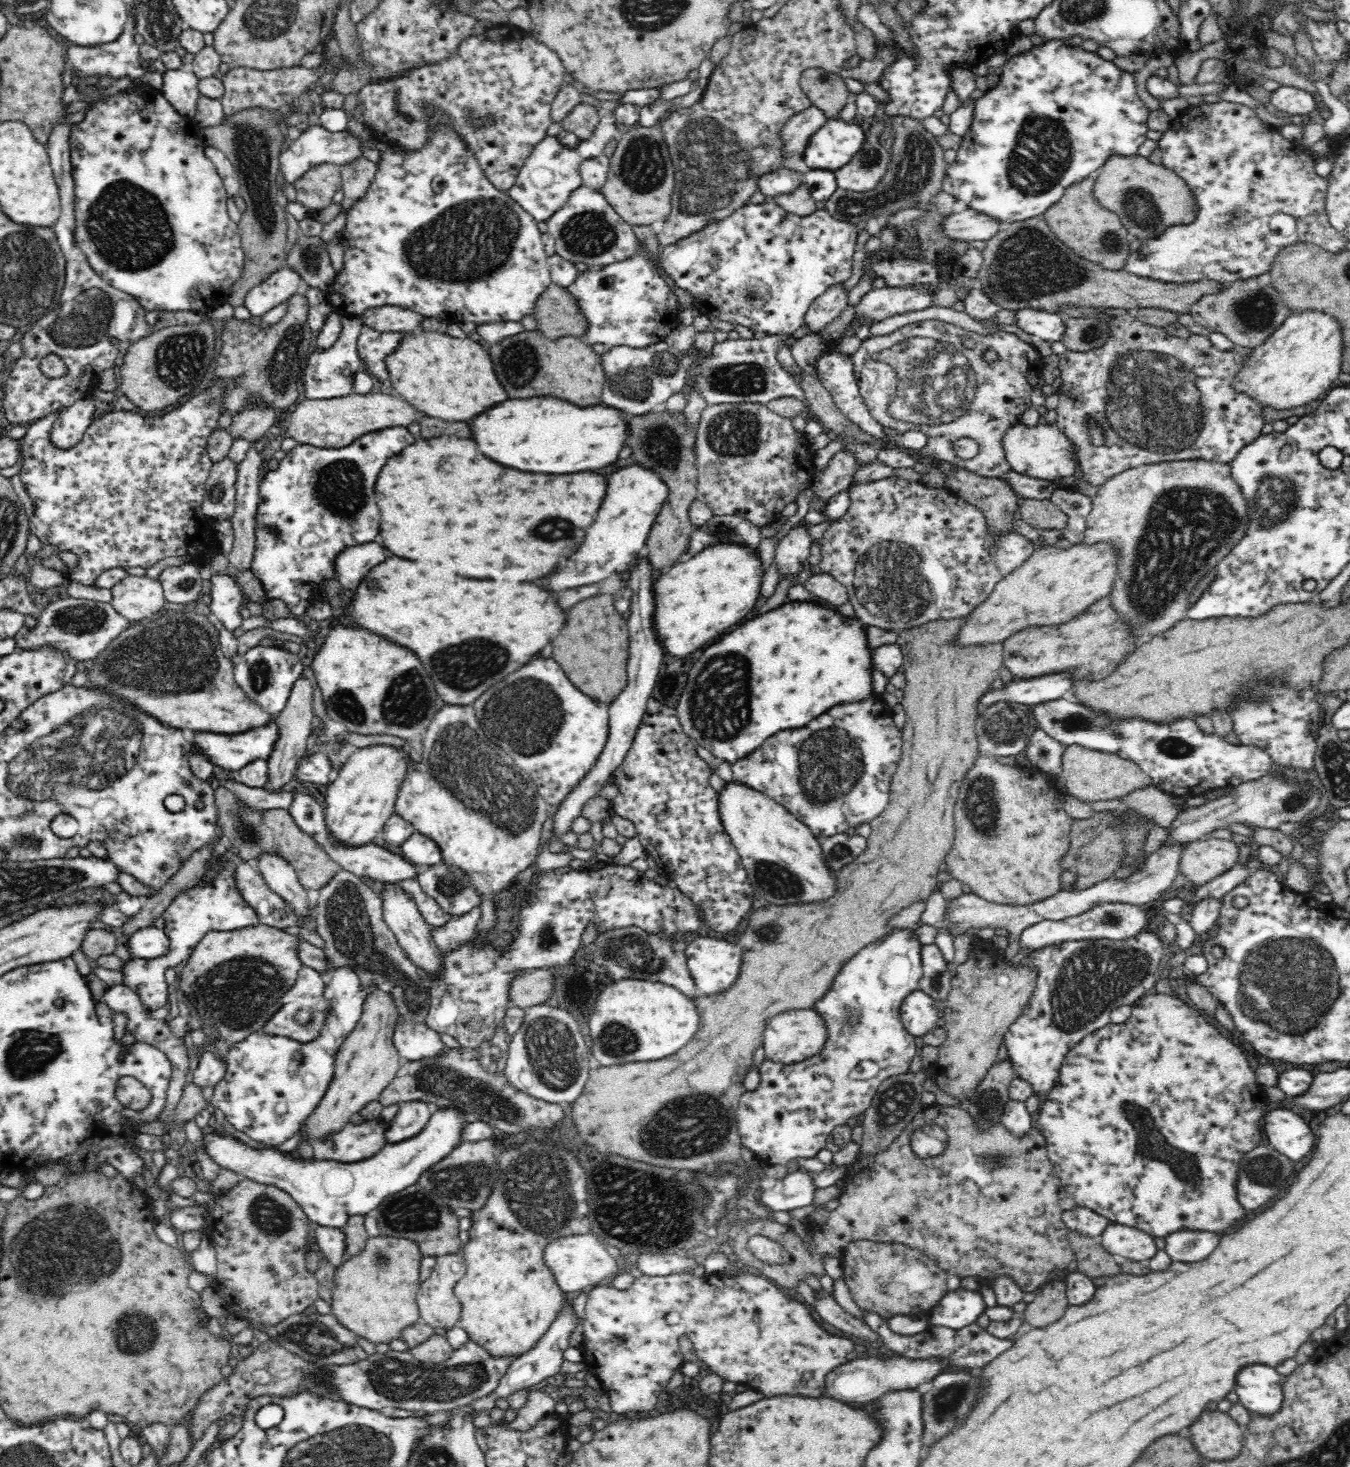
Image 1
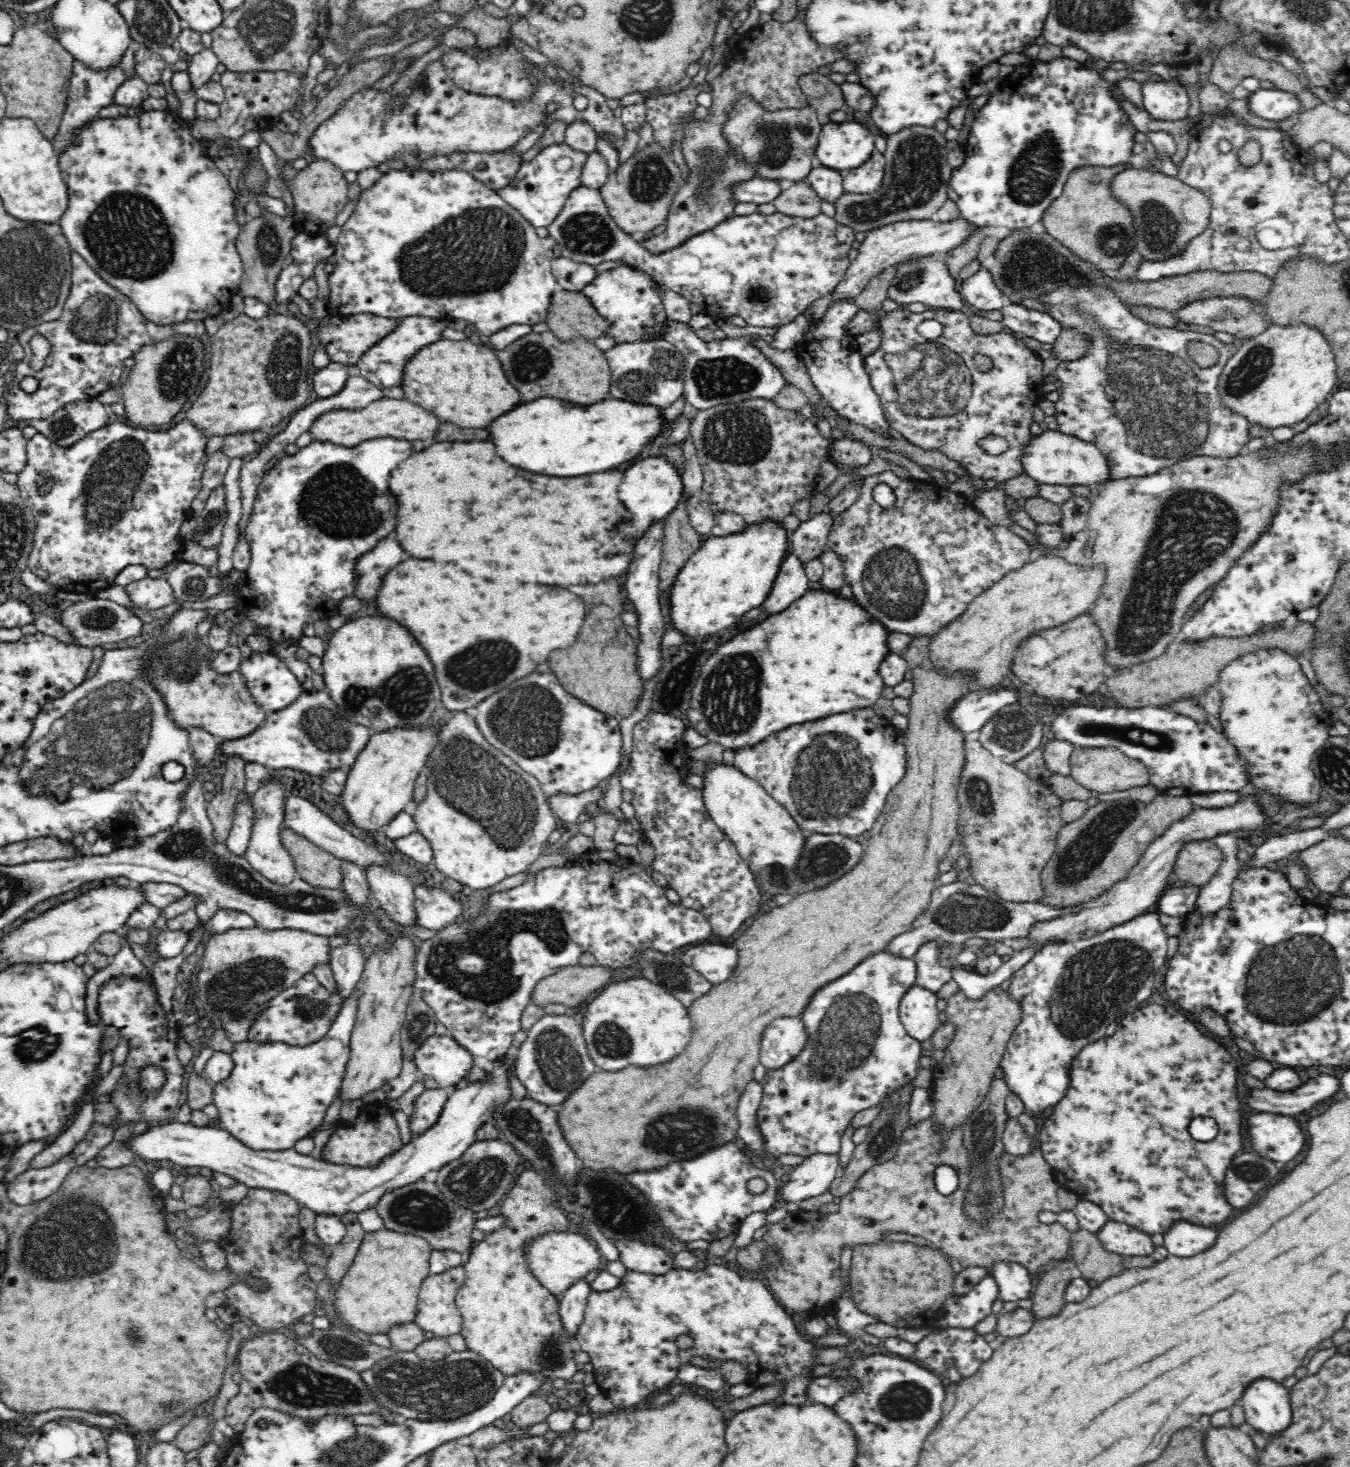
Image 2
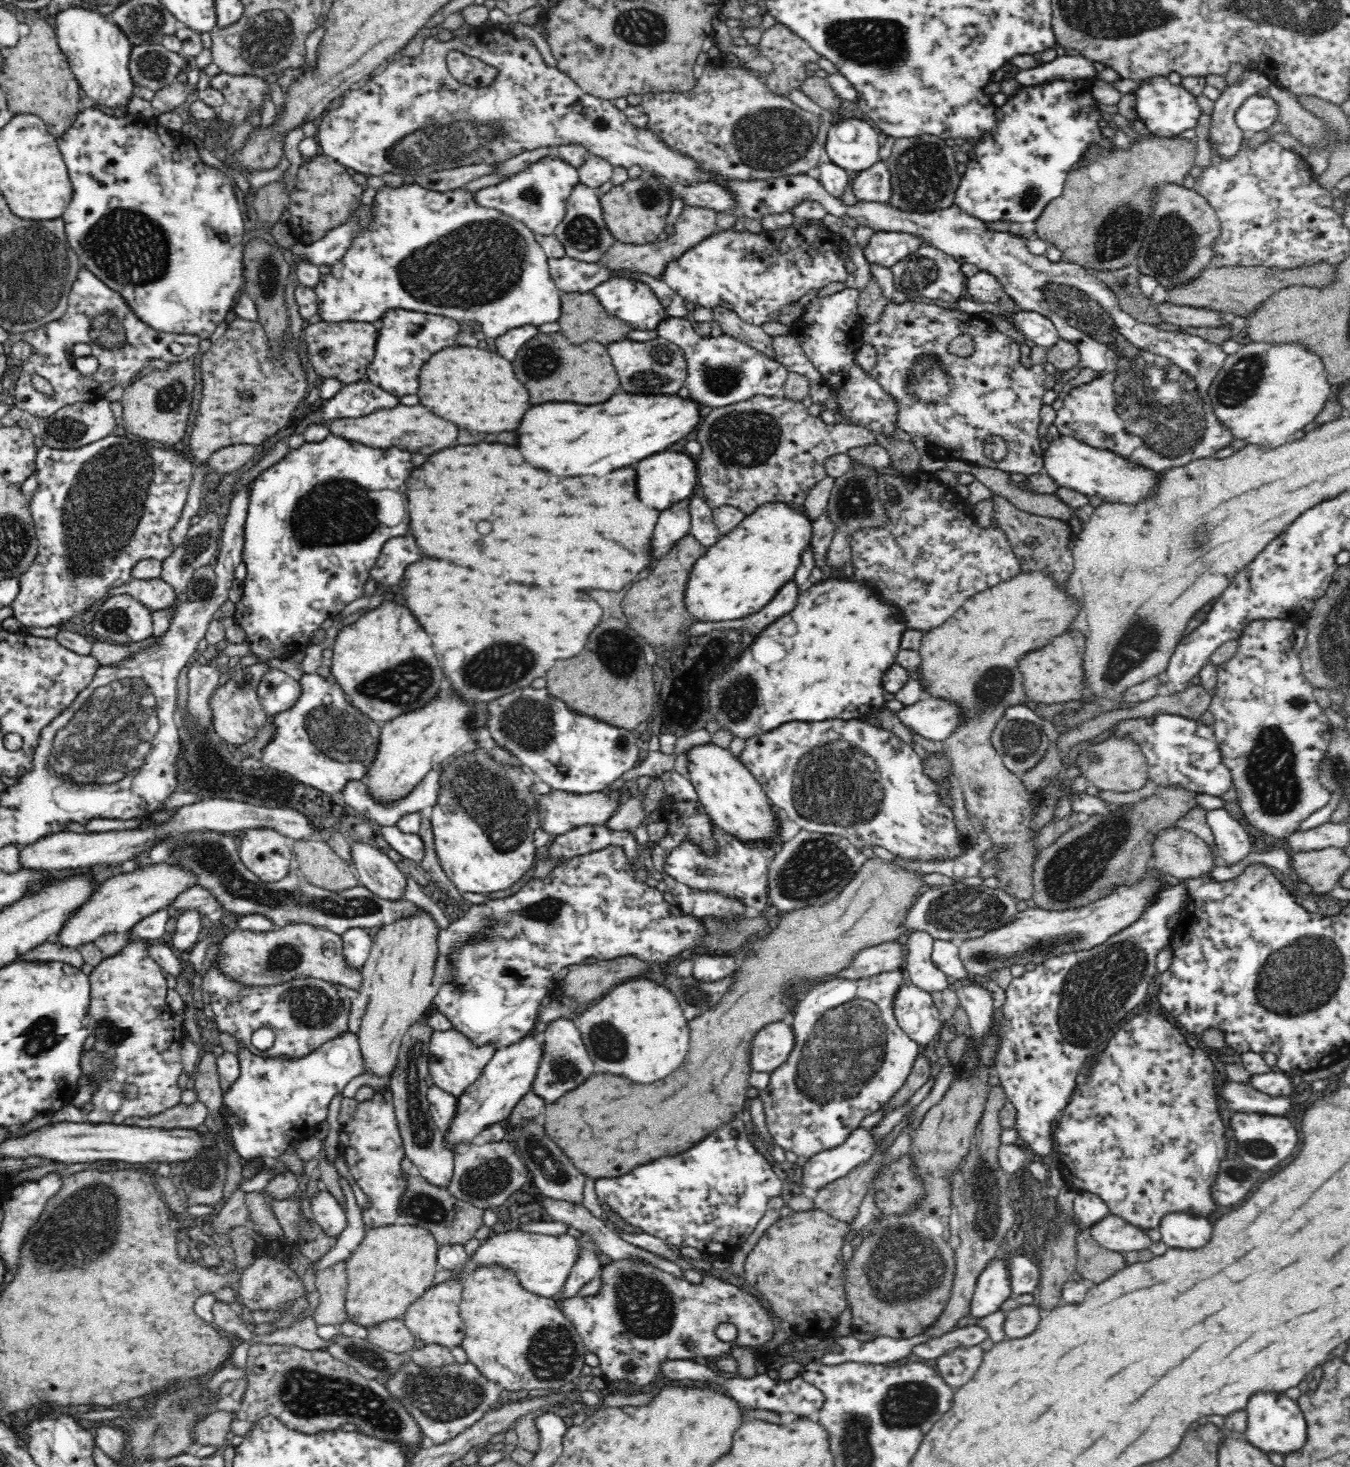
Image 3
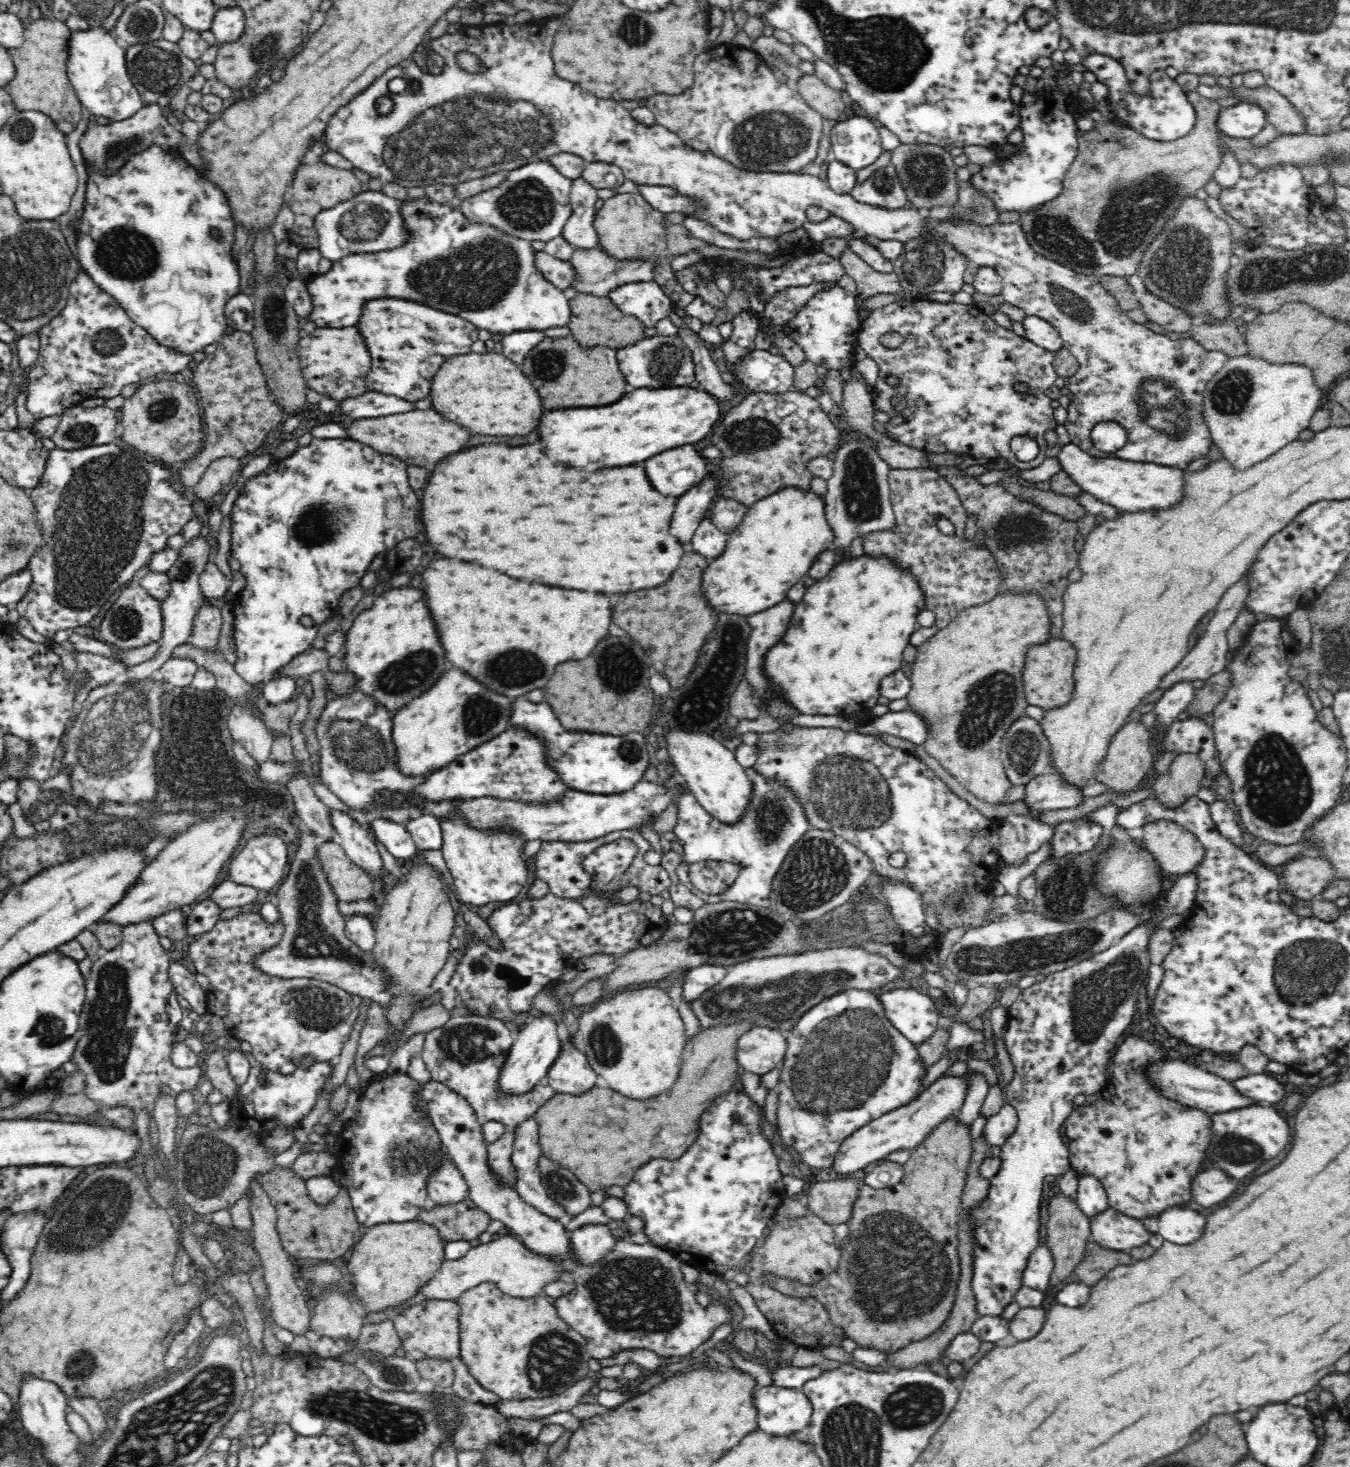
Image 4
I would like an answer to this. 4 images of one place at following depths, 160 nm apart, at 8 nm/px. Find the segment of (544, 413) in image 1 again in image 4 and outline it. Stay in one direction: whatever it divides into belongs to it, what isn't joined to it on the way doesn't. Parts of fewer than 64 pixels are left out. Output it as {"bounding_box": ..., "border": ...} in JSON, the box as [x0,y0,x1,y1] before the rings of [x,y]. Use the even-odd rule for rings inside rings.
{"bounding_box":[538,387,724,472],"border":[[[700,387],[642,388],[628,392],[610,406],[546,412],[538,430],[550,460],[594,472],[606,466],[638,464],[680,444],[700,442],[724,413],[717,398]]]}

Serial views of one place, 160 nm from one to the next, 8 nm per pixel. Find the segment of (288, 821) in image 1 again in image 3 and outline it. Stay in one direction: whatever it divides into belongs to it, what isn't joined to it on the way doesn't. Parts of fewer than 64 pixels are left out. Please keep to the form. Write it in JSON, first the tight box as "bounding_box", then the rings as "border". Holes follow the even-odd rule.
{"bounding_box":[293,841,361,892],"border":[[[293,841],[293,854],[304,878],[318,888],[340,892],[361,885],[352,865],[326,841]]]}

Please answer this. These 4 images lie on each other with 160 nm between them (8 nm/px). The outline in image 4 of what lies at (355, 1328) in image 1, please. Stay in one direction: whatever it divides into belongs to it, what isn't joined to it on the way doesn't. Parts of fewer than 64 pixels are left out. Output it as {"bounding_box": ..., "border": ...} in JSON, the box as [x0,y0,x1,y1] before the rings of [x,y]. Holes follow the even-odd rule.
{"bounding_box":[343,1220,445,1312],"border":[[[420,1220],[371,1226],[343,1260],[364,1310],[378,1312],[412,1298],[445,1261],[445,1243],[434,1225]]]}

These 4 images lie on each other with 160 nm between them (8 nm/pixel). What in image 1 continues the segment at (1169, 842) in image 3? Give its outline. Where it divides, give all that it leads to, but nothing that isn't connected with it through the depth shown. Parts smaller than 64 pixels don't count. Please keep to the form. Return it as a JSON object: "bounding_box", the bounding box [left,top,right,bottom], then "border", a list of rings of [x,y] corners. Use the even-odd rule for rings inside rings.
{"bounding_box":[1179,836,1238,888],"border":[[[1212,836],[1186,844],[1180,852],[1179,874],[1194,888],[1204,886],[1224,874],[1238,862],[1238,846],[1234,841]]]}

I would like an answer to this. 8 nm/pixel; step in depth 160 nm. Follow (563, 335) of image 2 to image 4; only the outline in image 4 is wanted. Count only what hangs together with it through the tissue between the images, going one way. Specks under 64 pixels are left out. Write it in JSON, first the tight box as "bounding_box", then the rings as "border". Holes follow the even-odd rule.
{"bounding_box":[569,293,647,348],"border":[[[576,293],[574,298],[569,300],[572,320],[572,336],[580,342],[580,346],[610,346],[610,348],[624,348],[624,346],[635,345],[646,337],[647,326],[630,314],[622,312],[611,300],[610,297],[597,297],[593,294]]]}

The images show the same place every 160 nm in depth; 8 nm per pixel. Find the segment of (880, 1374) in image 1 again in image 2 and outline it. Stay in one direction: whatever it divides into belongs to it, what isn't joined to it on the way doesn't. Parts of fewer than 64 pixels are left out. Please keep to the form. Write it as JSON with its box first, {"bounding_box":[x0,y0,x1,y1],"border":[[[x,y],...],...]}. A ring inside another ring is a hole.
{"bounding_box":[807,1376,857,1407],"border":[[[830,1376],[812,1379],[807,1387],[807,1400],[809,1404],[820,1404],[832,1407],[847,1393],[852,1393],[857,1384],[850,1378],[848,1380],[835,1380]]]}

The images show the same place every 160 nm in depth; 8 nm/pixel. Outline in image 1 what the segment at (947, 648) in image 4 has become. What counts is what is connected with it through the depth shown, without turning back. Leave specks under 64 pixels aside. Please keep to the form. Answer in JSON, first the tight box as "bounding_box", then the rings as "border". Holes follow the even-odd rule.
{"bounding_box":[944,543,1118,905],"border":[[[1079,543],[1078,545],[1073,545],[1072,548],[1066,548],[1066,550],[1062,550],[1062,548],[1056,548],[1054,545],[1044,548],[1036,548],[1034,554],[1023,562],[1016,570],[1013,570],[1010,574],[1007,574],[1000,582],[995,584],[994,590],[988,595],[988,598],[984,600],[984,602],[980,602],[972,612],[969,612],[968,616],[966,616],[966,622],[960,626],[960,630],[954,634],[954,638],[950,640],[950,645],[952,647],[969,647],[969,646],[982,646],[982,644],[996,644],[1002,643],[1012,636],[1012,634],[1016,634],[1018,631],[1024,630],[1026,627],[1039,627],[1042,625],[1052,626],[1059,625],[1073,618],[1076,618],[1077,615],[1081,615],[1085,612],[1086,608],[1090,608],[1098,599],[1104,598],[1110,594],[1110,590],[1112,590],[1112,582],[1114,582],[1114,578],[1116,578],[1116,572],[1118,572],[1118,557],[1113,550],[1113,547],[1110,544],[1094,544],[1094,546],[1089,546],[1088,544]],[[979,754],[965,774],[955,802],[955,835],[944,862],[953,878],[967,884],[981,898],[1002,905],[1030,905],[1061,891],[1060,858],[1070,846],[1073,820],[1048,787],[1048,779],[1042,773],[1024,772],[1022,766],[1007,766],[996,757]]]}

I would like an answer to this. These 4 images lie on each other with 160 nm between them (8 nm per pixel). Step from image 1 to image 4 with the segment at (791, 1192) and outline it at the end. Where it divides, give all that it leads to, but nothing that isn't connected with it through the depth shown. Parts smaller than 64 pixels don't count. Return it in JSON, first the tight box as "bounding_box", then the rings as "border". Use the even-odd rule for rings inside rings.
{"bounding_box":[832,1071,974,1177],"border":[[[968,1071],[961,1076],[946,1073],[946,1075],[933,1082],[928,1088],[925,1088],[918,1095],[918,1098],[915,1098],[910,1104],[890,1111],[857,1130],[842,1142],[832,1170],[835,1170],[842,1177],[862,1175],[863,1169],[867,1168],[872,1162],[882,1160],[888,1154],[892,1154],[892,1152],[897,1152],[898,1150],[908,1150],[911,1152],[917,1146],[920,1146],[924,1139],[940,1123],[959,1113],[971,1083],[972,1073],[974,1071]]]}

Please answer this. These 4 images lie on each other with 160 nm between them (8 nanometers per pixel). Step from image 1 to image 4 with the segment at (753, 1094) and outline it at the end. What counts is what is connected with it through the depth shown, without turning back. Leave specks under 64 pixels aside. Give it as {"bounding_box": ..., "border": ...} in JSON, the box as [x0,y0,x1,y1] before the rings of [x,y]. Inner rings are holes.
{"bounding_box":[776,989,927,1170],"border":[[[848,989],[840,991],[806,1011],[806,1014],[802,1015],[802,1018],[796,1022],[796,1026],[786,1035],[786,1054],[779,1083],[776,1086],[779,1092],[777,1101],[778,1132],[788,1148],[799,1152],[806,1166],[821,1170],[832,1168],[834,1162],[836,1162],[837,1152],[840,1150],[842,1142],[850,1135],[853,1135],[869,1122],[884,1116],[884,1114],[890,1111],[906,1106],[914,1101],[915,1098],[918,1098],[918,1095],[925,1089],[922,1083],[925,1080],[926,1073],[927,1068],[923,1065],[917,1045],[906,1039],[890,1023],[888,1017],[884,1015],[884,1009],[882,1009],[882,1005],[878,1001],[878,996],[869,990]]]}

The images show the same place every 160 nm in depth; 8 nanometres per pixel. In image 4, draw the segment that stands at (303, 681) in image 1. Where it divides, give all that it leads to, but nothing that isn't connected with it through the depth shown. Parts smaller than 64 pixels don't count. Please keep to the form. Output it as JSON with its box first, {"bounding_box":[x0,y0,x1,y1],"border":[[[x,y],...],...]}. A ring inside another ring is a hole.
{"bounding_box":[228,835,288,891],"border":[[[278,835],[248,837],[228,867],[229,880],[268,891],[284,878],[288,847]]]}

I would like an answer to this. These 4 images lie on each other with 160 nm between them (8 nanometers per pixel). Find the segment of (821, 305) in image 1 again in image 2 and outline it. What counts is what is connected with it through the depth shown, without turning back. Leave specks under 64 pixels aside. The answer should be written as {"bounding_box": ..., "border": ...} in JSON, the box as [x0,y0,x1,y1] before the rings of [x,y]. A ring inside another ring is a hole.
{"bounding_box":[833,217,974,300],"border":[[[963,217],[951,222],[941,222],[937,219],[907,220],[870,230],[861,242],[858,254],[851,261],[844,278],[833,290],[833,298],[842,300],[858,296],[872,277],[894,265],[906,263],[912,257],[932,255],[935,252],[946,253],[966,242],[972,230],[974,230],[972,223]]]}

